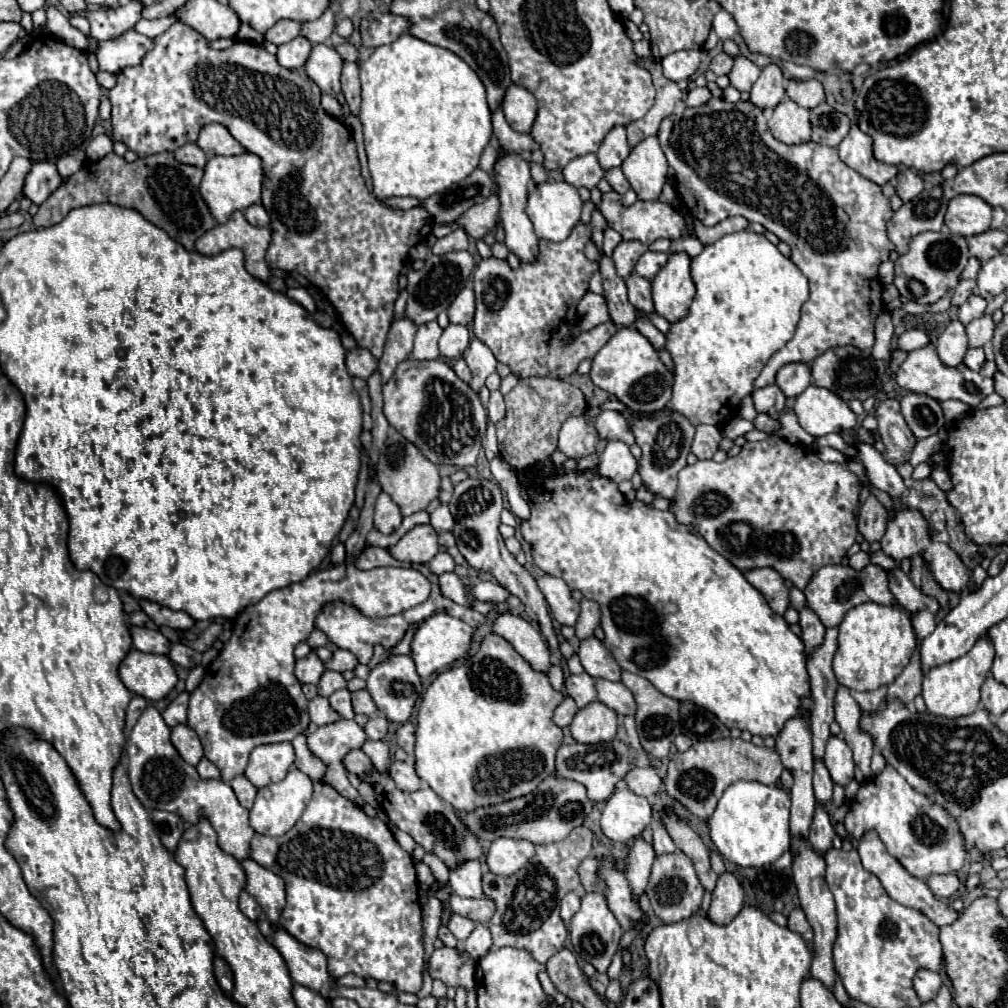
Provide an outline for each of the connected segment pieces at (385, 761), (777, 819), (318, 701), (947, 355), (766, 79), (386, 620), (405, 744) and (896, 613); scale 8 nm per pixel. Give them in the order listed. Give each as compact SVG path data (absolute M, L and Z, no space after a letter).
M367 741L361 749L369 755L369 759L373 761L373 765L377 767L379 773L389 771L391 757L389 757L389 747L385 741Z
M737 781L733 785L729 785L723 793L723 797L719 799L719 805L713 813L713 817L709 819L709 831L711 831L711 839L715 843L715 847L719 849L719 853L729 859L731 863L739 865L739 867L763 867L763 865L771 865L775 863L785 851L791 849L791 835L789 835L789 795L785 789L777 787L777 785L761 785L757 781Z
M315 697L313 701L309 701L309 717L315 725L327 725L341 719L341 715L331 709L325 697Z
M951 321L945 331L935 339L935 349L941 363L947 367L957 367L959 363L963 363L963 357L969 349L963 323Z
M767 65L751 89L751 103L761 109L773 109L785 97L783 73L779 65Z
M417 565L415 569L419 569L419 571L431 581L431 595L429 595L429 599L427 599L425 603L421 603L421 605L417 605L417 607L413 607L413 609L407 609L405 613L399 613L399 615L393 615L393 617L383 617L383 619L379 619L379 617L371 619L371 617L365 617L365 615L357 613L357 609L353 609L353 607L349 607L349 605L335 603L335 605L327 605L327 607L321 611L321 615L317 617L315 627L321 629L321 631L331 639L331 643L335 643L339 649L351 651L351 653L359 659L359 663L365 663L365 665L367 665L367 663L371 661L371 657L373 657L373 647L375 647L375 645L383 645L385 649L395 647L395 645L403 639L405 631L407 631L411 625L423 623L427 617L435 615L437 611L445 611L445 613L449 613L449 615L459 615L463 621L469 621L469 625L473 625L473 627L479 627L479 625L485 623L485 615L477 613L475 609L471 609L471 611L465 609L465 607L463 607L463 609L455 609L455 603L449 601L449 599L445 599L445 597L441 595L439 585L437 585L437 575L433 575L427 565Z
M403 723L397 729L397 745L409 755L409 761L413 759L413 749L415 749L415 725L413 723Z
M863 603L853 607L839 625L837 643L833 671L843 687L855 691L875 691L881 685L893 683L917 649L911 615L899 607L879 603Z

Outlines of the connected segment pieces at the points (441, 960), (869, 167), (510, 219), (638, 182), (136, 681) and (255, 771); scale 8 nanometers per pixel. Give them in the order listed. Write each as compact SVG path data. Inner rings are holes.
M441 947L435 949L429 957L427 971L431 979L439 979L445 985L453 987L465 987L467 991L475 987L473 973L475 973L475 961L467 953L459 953L457 949Z
M857 125L851 127L849 135L839 143L837 149L839 149L839 157L843 163L847 163L851 169L861 173L865 179L881 187L899 173L895 165L881 163L873 157L873 139L867 133L863 133Z
M521 155L499 157L495 163L495 181L499 187L499 197L501 197L501 221L503 221L503 229L505 229L505 245L513 255L519 257L521 263L533 263L539 255L539 239L525 213L529 181L531 181L527 161Z
M657 137L641 141L625 159L623 173L641 201L657 201L667 183L667 159Z
M131 649L119 665L123 685L149 701L163 699L177 683L177 673L167 655L151 655Z
M291 743L259 745L249 755L245 777L259 789L269 783L285 779L293 761L295 761L295 751Z

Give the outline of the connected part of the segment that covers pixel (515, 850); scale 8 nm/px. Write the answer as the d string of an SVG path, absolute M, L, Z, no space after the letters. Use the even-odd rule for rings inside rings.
M499 837L487 851L489 871L497 875L513 875L535 855L535 845L525 839Z

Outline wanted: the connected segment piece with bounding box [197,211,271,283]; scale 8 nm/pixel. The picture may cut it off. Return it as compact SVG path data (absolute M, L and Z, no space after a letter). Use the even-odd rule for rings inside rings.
M241 211L233 213L225 225L213 227L205 237L197 239L197 251L201 255L217 255L229 247L237 247L245 253L247 271L267 283L271 271L265 263L265 251L271 243L269 227L253 227Z

